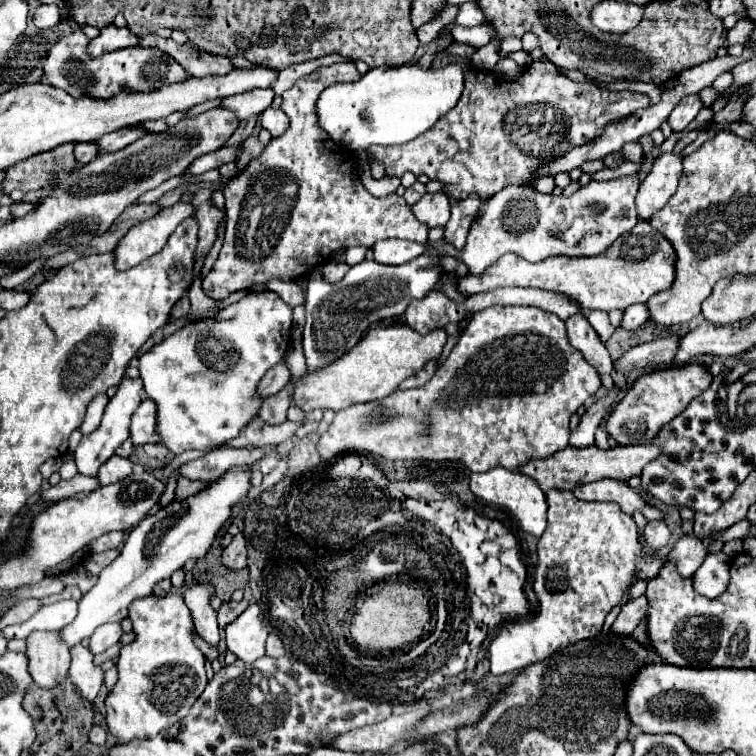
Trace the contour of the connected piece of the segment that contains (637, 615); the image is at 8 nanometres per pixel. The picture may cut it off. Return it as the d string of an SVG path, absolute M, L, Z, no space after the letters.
M645 596L635 598L635 600L623 604L617 620L613 622L611 632L613 634L631 634L635 630L635 626L643 620L645 612L647 612L647 600L645 600Z

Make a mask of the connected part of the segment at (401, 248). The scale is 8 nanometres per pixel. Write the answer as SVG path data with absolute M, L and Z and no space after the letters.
M381 240L377 242L377 246L373 246L373 252L375 260L381 264L401 264L427 252L427 246L405 240Z

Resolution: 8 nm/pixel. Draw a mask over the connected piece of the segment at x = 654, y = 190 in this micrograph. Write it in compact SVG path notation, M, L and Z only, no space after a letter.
M663 154L655 160L637 194L637 212L641 220L651 220L651 216L667 204L677 190L681 170L679 154Z

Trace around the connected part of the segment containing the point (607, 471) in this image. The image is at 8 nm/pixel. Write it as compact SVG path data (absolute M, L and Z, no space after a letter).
M653 442L643 444L643 446L639 446L639 444L637 446L619 446L617 444L615 448L607 448L607 450L601 450L597 446L587 446L587 448L567 446L565 450L559 450L557 454L553 454L551 458L531 460L529 464L521 466L519 472L537 480L537 484L543 492L549 492L553 488L555 490L575 490L581 484L595 482L595 480L601 480L601 478L617 478L617 480L627 482L633 476L641 476L643 468L651 460L655 460L659 454L661 454L661 448Z

